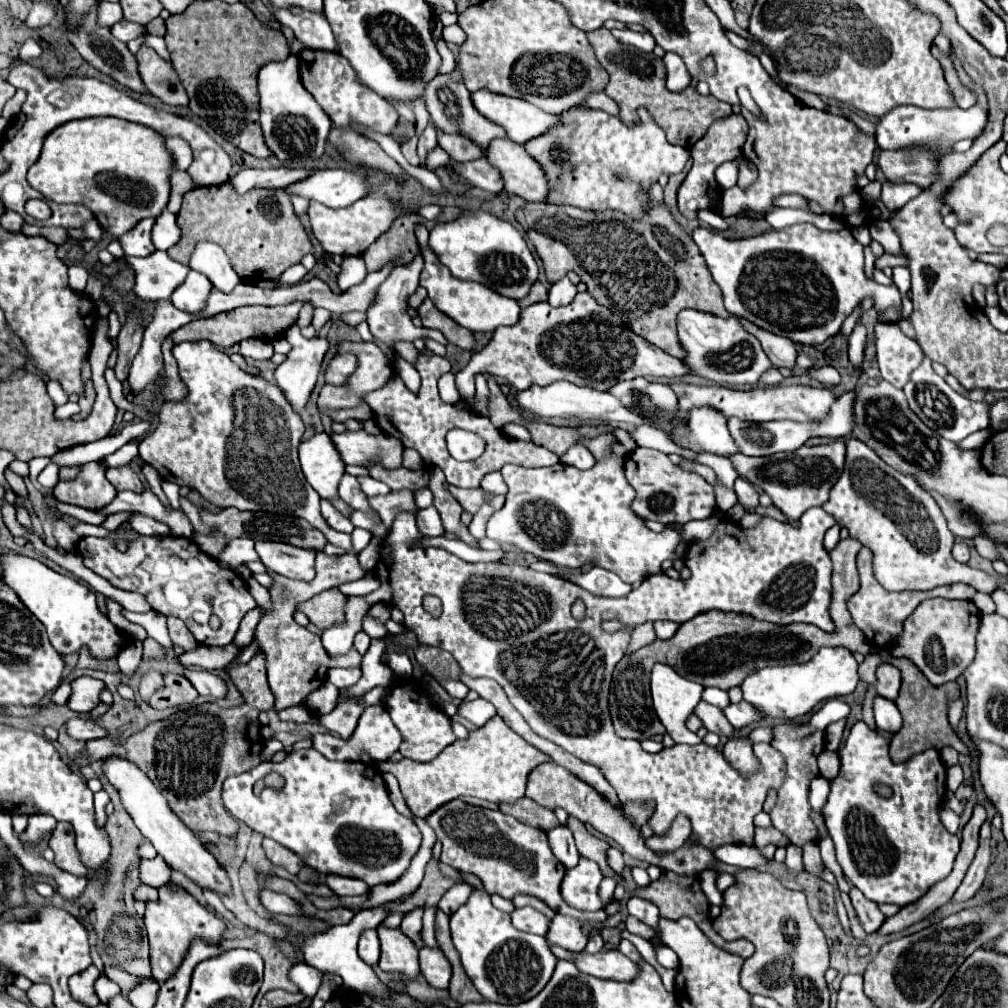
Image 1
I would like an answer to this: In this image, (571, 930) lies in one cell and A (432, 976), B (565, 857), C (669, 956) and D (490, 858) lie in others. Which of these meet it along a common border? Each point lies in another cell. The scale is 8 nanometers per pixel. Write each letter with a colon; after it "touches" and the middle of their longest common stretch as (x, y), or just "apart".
A: apart
B: apart
C: apart
D: touches (571, 916)

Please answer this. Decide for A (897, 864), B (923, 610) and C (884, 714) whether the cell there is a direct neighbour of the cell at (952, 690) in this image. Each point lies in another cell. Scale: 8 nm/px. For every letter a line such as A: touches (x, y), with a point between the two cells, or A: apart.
A: touches (909, 756)
B: touches (921, 672)
C: touches (901, 718)

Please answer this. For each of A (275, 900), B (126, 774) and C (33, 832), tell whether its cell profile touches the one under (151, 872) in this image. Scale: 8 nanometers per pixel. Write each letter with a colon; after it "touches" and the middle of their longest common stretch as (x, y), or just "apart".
A: apart
B: touches (163, 860)
C: apart

